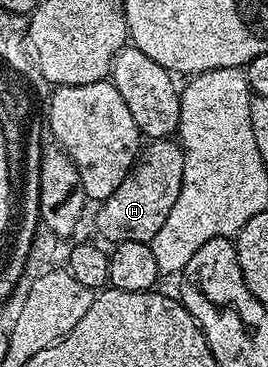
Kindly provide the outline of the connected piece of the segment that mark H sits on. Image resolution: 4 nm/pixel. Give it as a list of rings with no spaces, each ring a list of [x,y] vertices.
[[[151,140],[141,146],[140,152],[134,166],[124,175],[124,183],[108,195],[108,199],[101,202],[98,213],[98,233],[103,237],[103,242],[117,243],[120,241],[145,241],[149,242],[160,231],[160,226],[164,224],[164,219],[168,219],[168,211],[172,211],[172,203],[180,199],[180,187],[184,179],[184,155],[182,146],[177,140]]]

